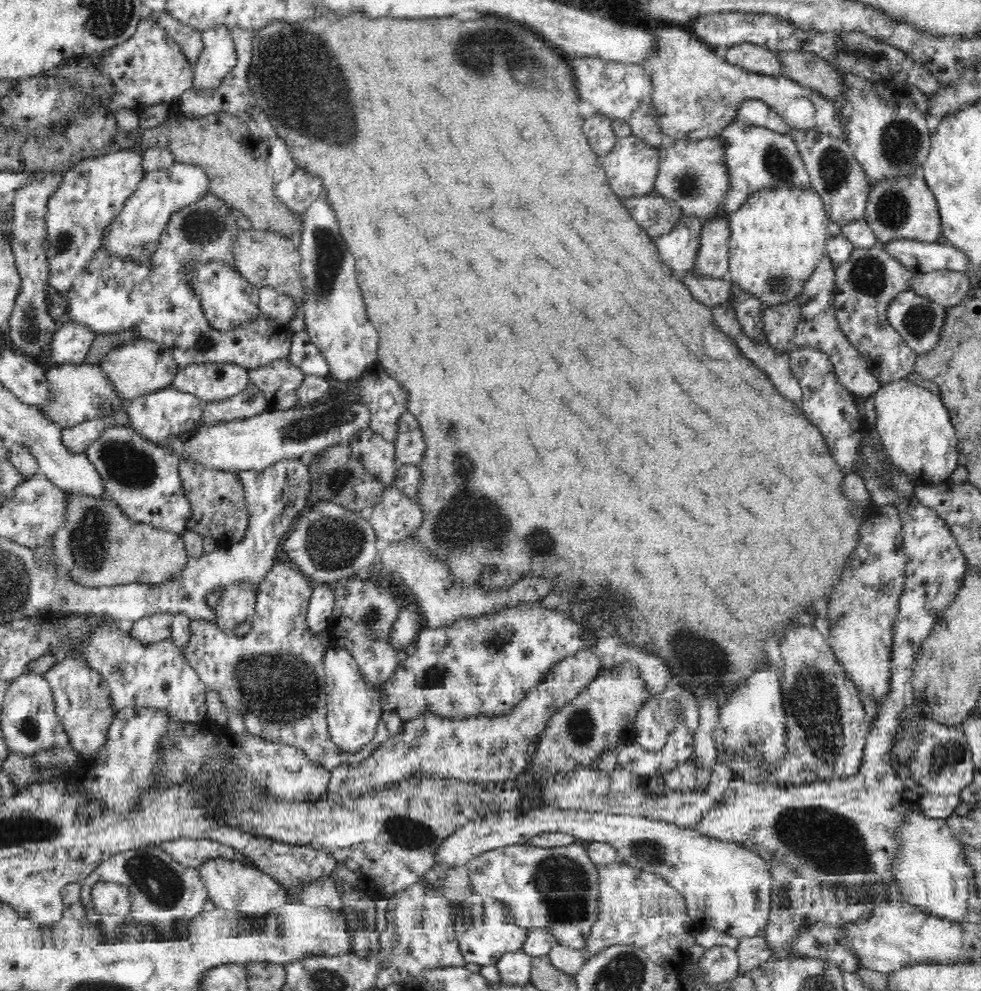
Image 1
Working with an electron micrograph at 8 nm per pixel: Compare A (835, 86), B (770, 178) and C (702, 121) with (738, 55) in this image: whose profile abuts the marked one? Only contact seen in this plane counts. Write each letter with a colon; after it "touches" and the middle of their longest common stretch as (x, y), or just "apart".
A: touches (778, 62)
B: apart
C: touches (749, 70)

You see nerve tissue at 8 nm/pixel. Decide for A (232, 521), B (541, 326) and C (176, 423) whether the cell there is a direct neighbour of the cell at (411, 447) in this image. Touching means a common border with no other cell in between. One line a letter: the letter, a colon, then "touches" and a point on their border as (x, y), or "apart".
A: apart
B: touches (424, 436)
C: apart

